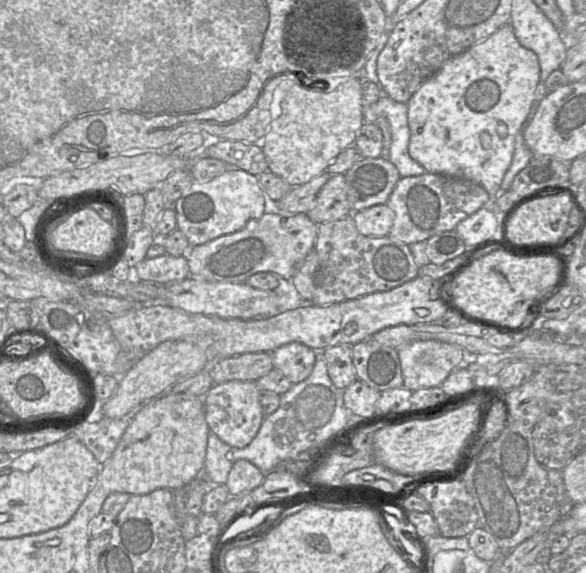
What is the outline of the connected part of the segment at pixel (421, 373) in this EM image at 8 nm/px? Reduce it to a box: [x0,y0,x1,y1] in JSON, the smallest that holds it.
[397,340,464,392]

